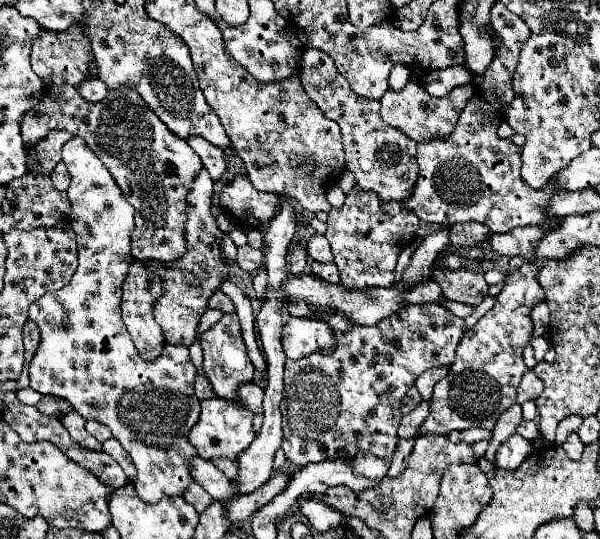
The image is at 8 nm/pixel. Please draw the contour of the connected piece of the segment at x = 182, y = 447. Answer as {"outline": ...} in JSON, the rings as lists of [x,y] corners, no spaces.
{"outline":[[[73,137],[71,141],[65,143],[63,147],[63,163],[67,165],[67,171],[71,175],[71,185],[67,189],[67,195],[69,195],[69,201],[71,201],[71,225],[73,225],[73,231],[77,235],[77,247],[78,247],[78,267],[73,275],[73,279],[69,281],[69,285],[65,285],[63,289],[55,291],[55,293],[45,293],[43,297],[39,297],[35,303],[31,303],[29,307],[29,319],[35,321],[39,325],[39,331],[41,331],[41,343],[39,343],[39,349],[37,353],[33,355],[33,361],[29,365],[29,379],[31,379],[31,389],[43,393],[43,395],[55,395],[55,397],[61,397],[61,399],[67,399],[79,415],[83,415],[83,419],[95,419],[103,425],[107,425],[111,429],[111,435],[125,447],[125,451],[129,451],[133,463],[135,463],[135,469],[137,469],[137,479],[133,481],[135,485],[135,491],[141,499],[145,499],[147,503],[157,503],[161,497],[165,495],[181,495],[181,491],[185,491],[185,487],[189,487],[189,483],[193,483],[193,479],[189,479],[189,459],[195,457],[197,453],[193,451],[193,445],[189,443],[187,435],[191,431],[191,427],[197,423],[199,419],[199,413],[201,413],[201,401],[195,397],[193,393],[193,383],[195,383],[195,375],[197,375],[197,369],[195,365],[191,363],[191,357],[189,357],[189,349],[185,345],[165,345],[165,351],[161,353],[159,359],[155,359],[155,363],[143,363],[143,359],[137,355],[137,349],[131,341],[131,335],[127,331],[127,327],[123,325],[121,321],[121,307],[119,307],[119,301],[121,301],[121,283],[125,281],[125,273],[127,273],[127,267],[129,263],[133,261],[133,255],[129,255],[129,239],[131,239],[131,231],[133,231],[133,207],[129,207],[127,199],[123,197],[121,189],[117,187],[117,183],[113,181],[113,177],[109,175],[107,167],[101,163],[101,159],[97,159],[97,155],[93,155],[93,151],[89,151],[87,143],[81,139],[81,137]]]}

